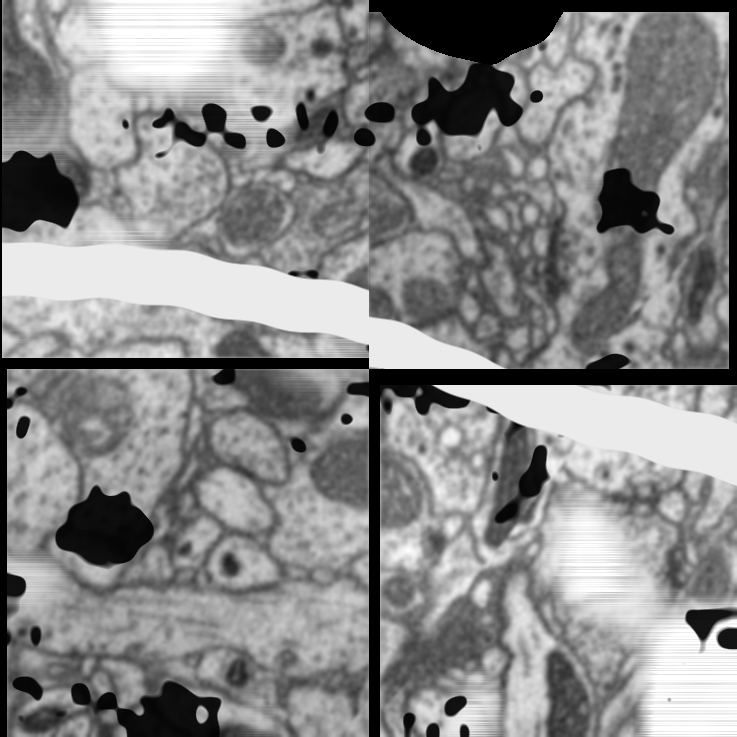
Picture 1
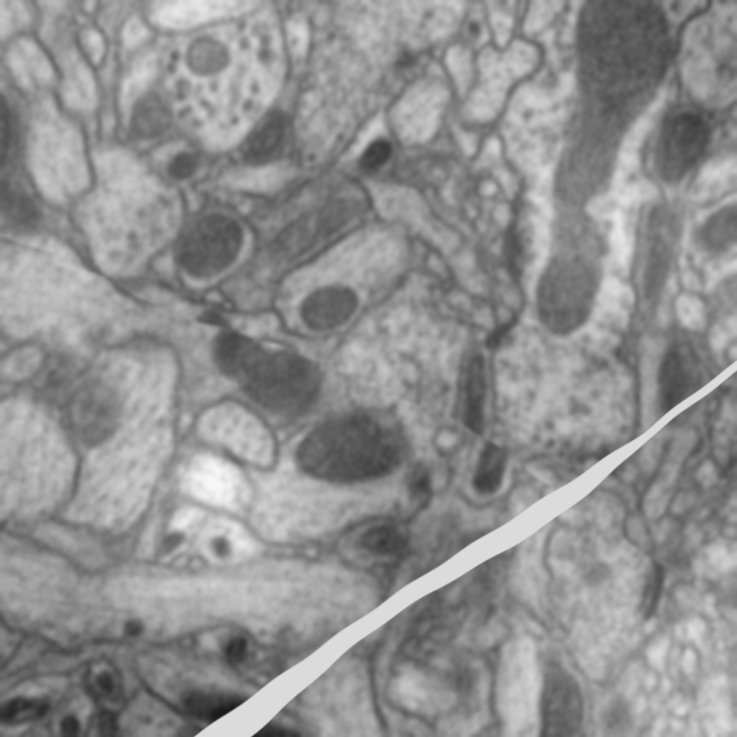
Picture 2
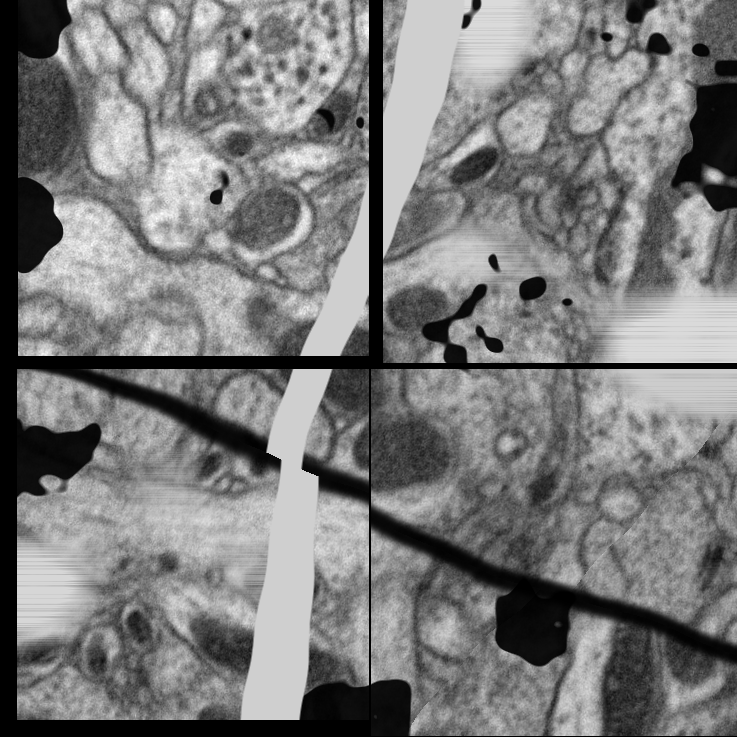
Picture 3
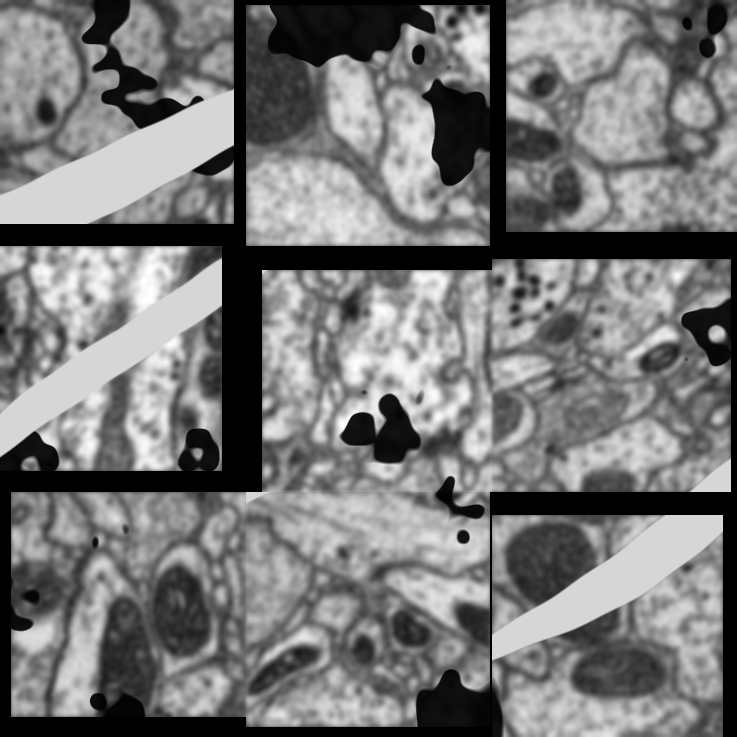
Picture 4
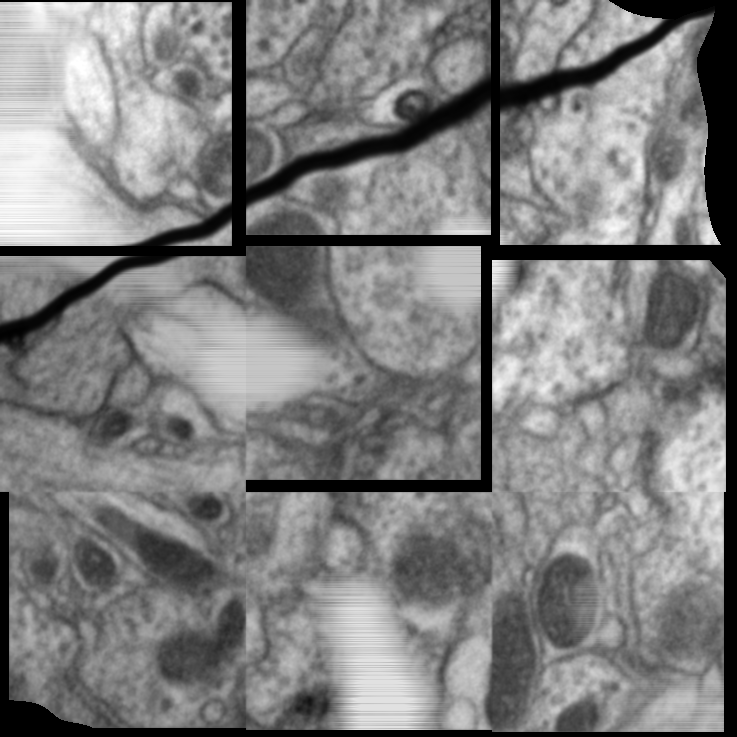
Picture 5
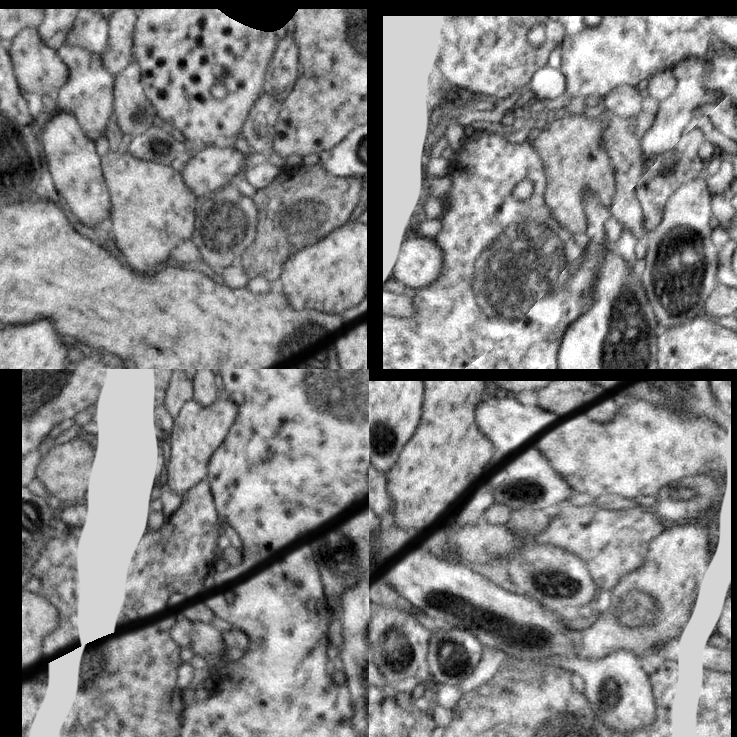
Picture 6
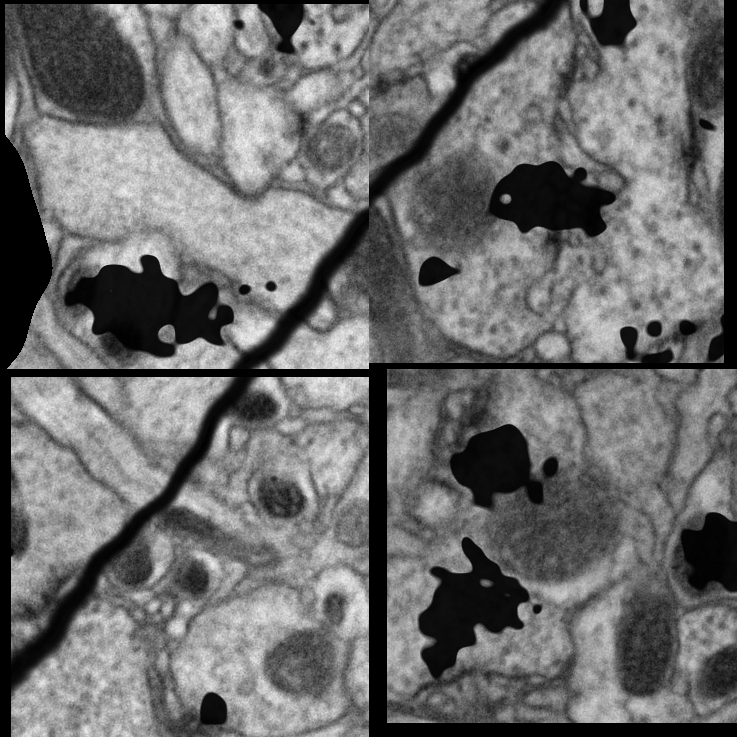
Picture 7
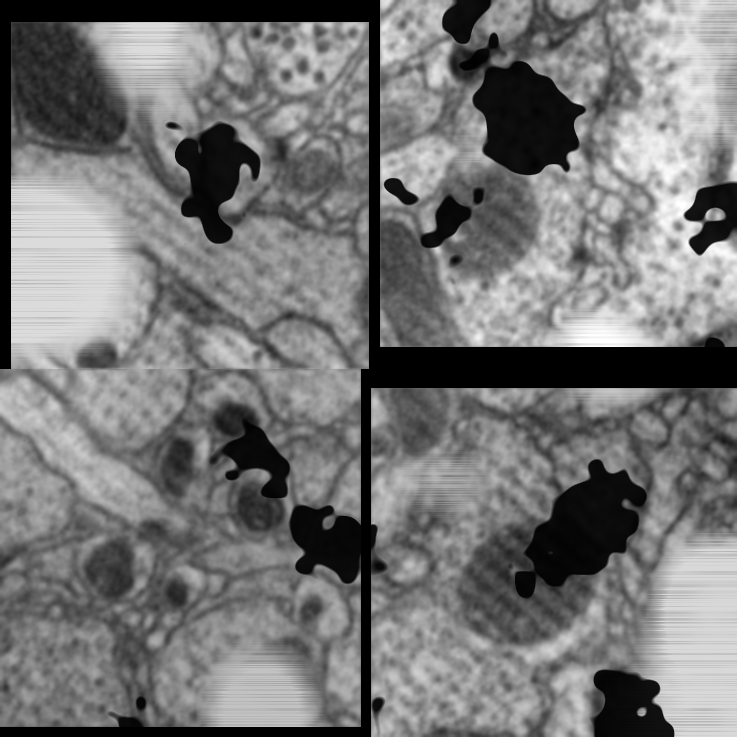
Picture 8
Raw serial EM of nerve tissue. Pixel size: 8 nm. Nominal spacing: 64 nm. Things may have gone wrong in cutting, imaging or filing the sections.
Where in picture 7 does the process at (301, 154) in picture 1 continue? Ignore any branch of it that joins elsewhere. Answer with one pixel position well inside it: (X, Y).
(318, 88)

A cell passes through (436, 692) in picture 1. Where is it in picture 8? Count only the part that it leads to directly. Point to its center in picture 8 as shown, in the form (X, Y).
(402, 564)

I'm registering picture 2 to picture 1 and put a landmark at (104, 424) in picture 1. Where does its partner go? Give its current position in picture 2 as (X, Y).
(98, 417)

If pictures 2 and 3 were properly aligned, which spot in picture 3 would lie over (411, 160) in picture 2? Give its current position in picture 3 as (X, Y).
(516, 168)

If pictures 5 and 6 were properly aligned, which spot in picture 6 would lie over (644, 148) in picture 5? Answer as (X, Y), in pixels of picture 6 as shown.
(311, 556)

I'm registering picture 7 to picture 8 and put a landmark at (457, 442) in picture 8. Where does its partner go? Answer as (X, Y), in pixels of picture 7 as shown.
(476, 376)

